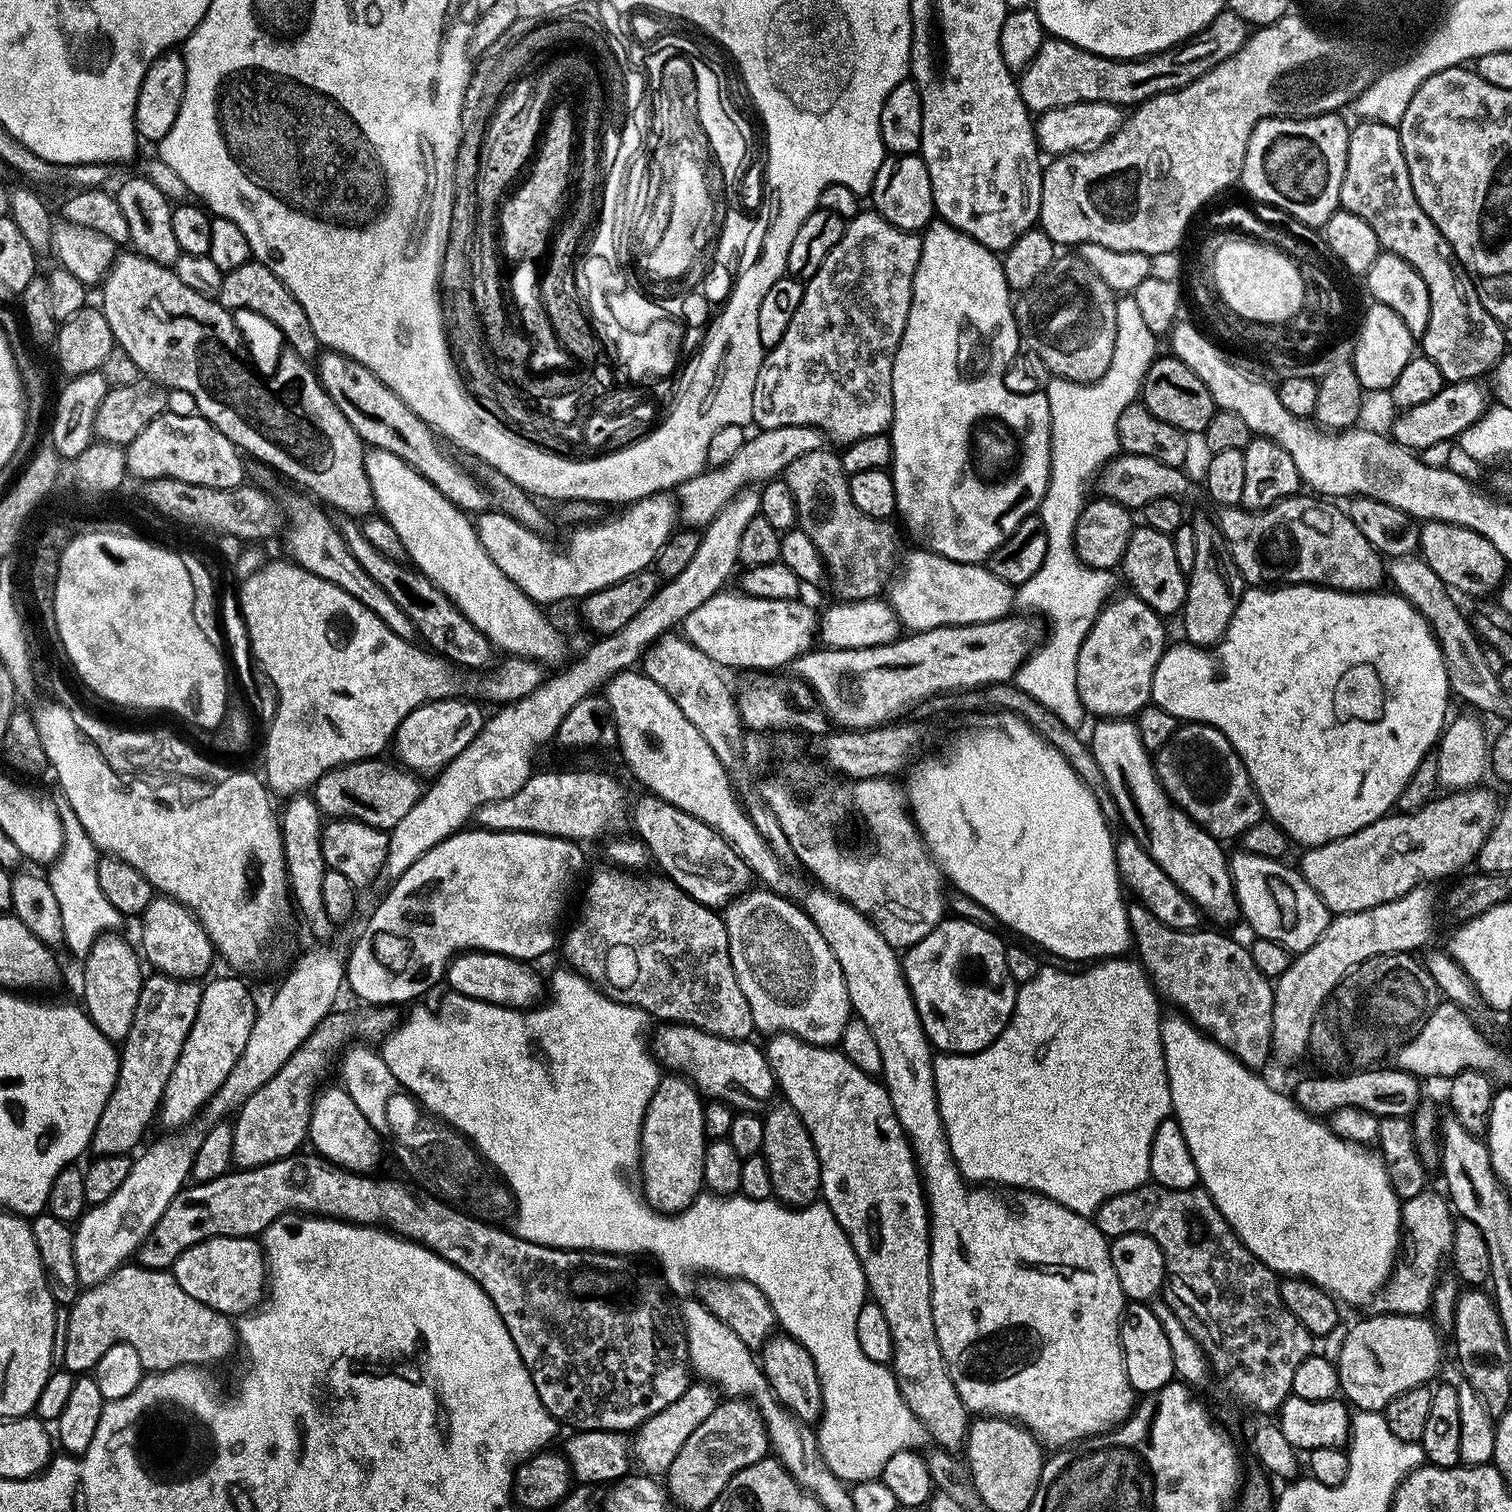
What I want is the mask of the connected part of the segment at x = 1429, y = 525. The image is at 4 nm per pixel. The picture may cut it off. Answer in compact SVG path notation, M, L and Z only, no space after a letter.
M1427 521L1420 528L1418 550L1430 566L1430 570L1434 570L1434 574L1438 574L1438 578L1442 578L1442 582L1456 594L1461 592L1464 596L1488 596L1493 591L1493 595L1509 575L1510 565L1493 542L1488 541L1482 534L1460 525L1447 524L1444 521Z

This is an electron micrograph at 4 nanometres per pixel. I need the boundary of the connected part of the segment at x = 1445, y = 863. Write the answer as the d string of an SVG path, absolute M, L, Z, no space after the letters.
M1472 787L1444 794L1444 797L1441 795L1417 812L1380 816L1373 824L1367 824L1362 830L1341 840L1307 849L1298 863L1298 869L1332 914L1368 911L1382 903L1398 900L1417 885L1450 876L1475 861L1502 807L1501 801L1496 801L1495 794L1485 788Z

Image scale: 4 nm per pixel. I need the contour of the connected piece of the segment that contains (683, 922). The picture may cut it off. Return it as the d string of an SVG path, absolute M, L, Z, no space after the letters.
M612 870L616 872L596 872L592 876L592 881L589 882L588 884L588 889L585 890L584 892L584 905L581 906L580 908L580 924L576 924L573 926L572 929L569 930L568 932L568 937L565 938L563 937L562 940L562 948L564 944L564 956L566 959L569 960L571 967L573 969L579 970L583 975L587 976L589 980L595 982L597 985L603 986L602 991L605 996L608 997L609 1000L617 1000L620 1004L630 1004L634 1008L642 1008L644 1009L645 1013L649 1017L652 1016L657 1016L658 1019L660 1020L673 1020L673 1025L676 1026L691 1026L694 1028L700 1029L701 1032L714 1037L714 1036L721 1036L722 1038L726 1038L727 1040L739 1040L741 1042L747 1041L749 1039L748 1035L753 1035L754 1029L752 1027L752 1011L750 1010L750 1006L748 1005L750 996L749 993L738 986L737 984L737 969L734 967L734 952L733 949L730 947L730 937L726 934L726 926L724 925L724 921L722 919L721 913L719 911L707 908L706 906L702 906L699 904L698 901L690 899L684 893L683 890L677 886L677 884L673 884L671 880L667 878L660 878L660 881L657 882L657 884L647 884L646 881L644 880L631 880L629 873L624 870Z

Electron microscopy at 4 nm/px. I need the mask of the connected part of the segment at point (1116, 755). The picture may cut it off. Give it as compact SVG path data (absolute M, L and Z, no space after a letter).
M1104 718L1097 724L1100 725L1093 730L1092 740L1090 736L1090 747L1098 766L1102 766L1104 781L1120 811L1119 819L1121 821L1124 820L1124 824L1128 828L1132 828L1137 824L1144 831L1144 836L1142 835L1143 847L1148 855L1154 858L1154 862L1158 862L1158 866L1162 866L1162 870L1166 870L1166 874L1170 874L1174 886L1178 886L1178 890L1185 892L1198 905L1201 913L1208 915L1209 912L1214 923L1222 923L1224 916L1231 914L1232 908L1234 912L1234 891L1232 874L1229 868L1229 857L1226 852L1224 854L1223 850L1220 849L1223 848L1221 841L1209 834L1204 828L1198 827L1164 793L1164 787L1162 787L1160 779L1156 776L1153 757L1148 749L1145 748L1140 732L1131 719Z

